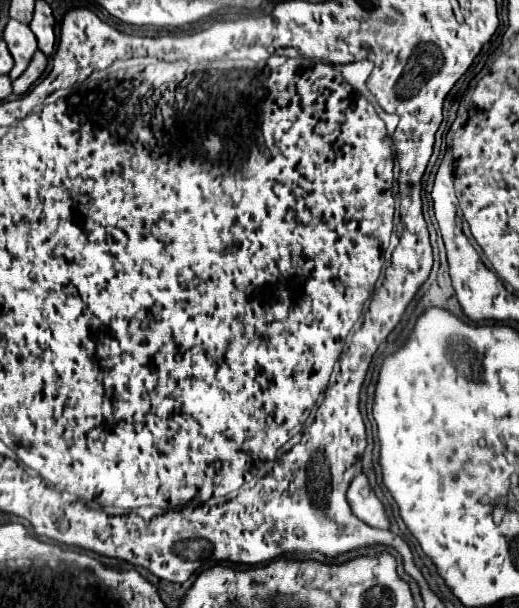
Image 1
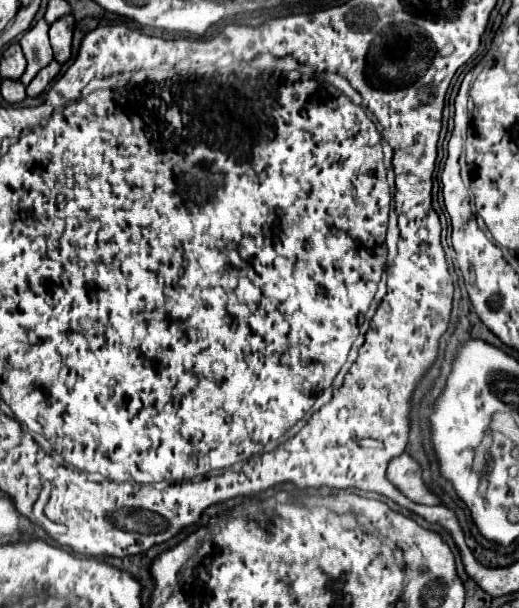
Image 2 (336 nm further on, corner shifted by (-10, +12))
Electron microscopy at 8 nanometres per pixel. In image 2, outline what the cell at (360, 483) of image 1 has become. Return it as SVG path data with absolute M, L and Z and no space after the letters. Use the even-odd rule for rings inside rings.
M402 454L394 460L390 460L388 470L386 470L386 478L408 498L414 500L416 504L426 504L426 506L434 506L440 500L428 492L428 488L422 482L420 476L420 466L416 460L412 460L408 454Z

